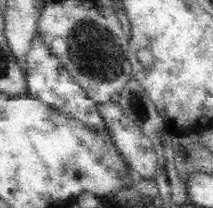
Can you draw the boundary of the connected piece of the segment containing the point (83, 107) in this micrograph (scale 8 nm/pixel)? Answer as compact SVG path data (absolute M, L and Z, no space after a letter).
M33 41L33 47L28 51L28 79L26 81L27 90L32 92L36 97L53 106L62 106L68 114L74 117L94 124L97 126L101 121L101 117L97 114L96 102L87 97L87 95L76 85L67 71L61 68L58 58L50 53L40 42Z

